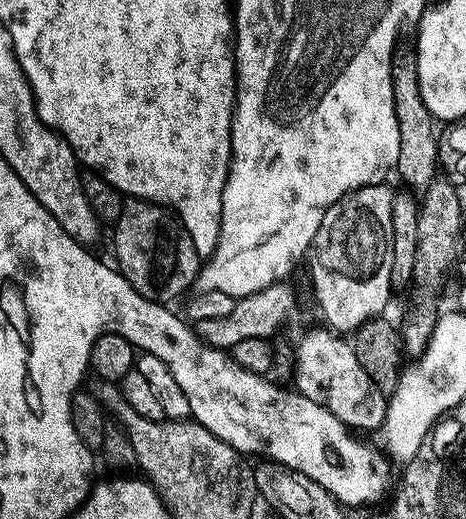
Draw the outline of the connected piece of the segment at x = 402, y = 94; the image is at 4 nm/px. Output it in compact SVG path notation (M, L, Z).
M395 54L392 61L392 87L394 89L394 108L396 109L396 121L400 125L400 153L396 170L403 179L405 186L415 193L421 193L426 190L432 180L439 174L438 166L438 137L439 132L434 131L436 120L431 115L428 105L424 105L424 97L420 97L420 85L418 84L418 60L413 54L402 55Z

